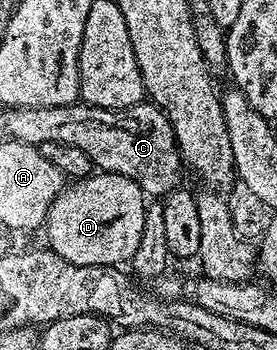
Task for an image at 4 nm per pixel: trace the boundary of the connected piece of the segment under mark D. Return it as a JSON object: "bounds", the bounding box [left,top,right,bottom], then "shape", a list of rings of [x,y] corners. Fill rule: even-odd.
{"bounds":[45,173,145,267],"shape":[[[92,173],[85,179],[64,186],[63,192],[53,201],[47,214],[45,232],[50,250],[56,251],[65,261],[73,265],[101,265],[114,267],[126,264],[133,257],[137,245],[141,241],[141,225],[143,224],[143,208],[145,196],[143,190],[129,177]]]}

